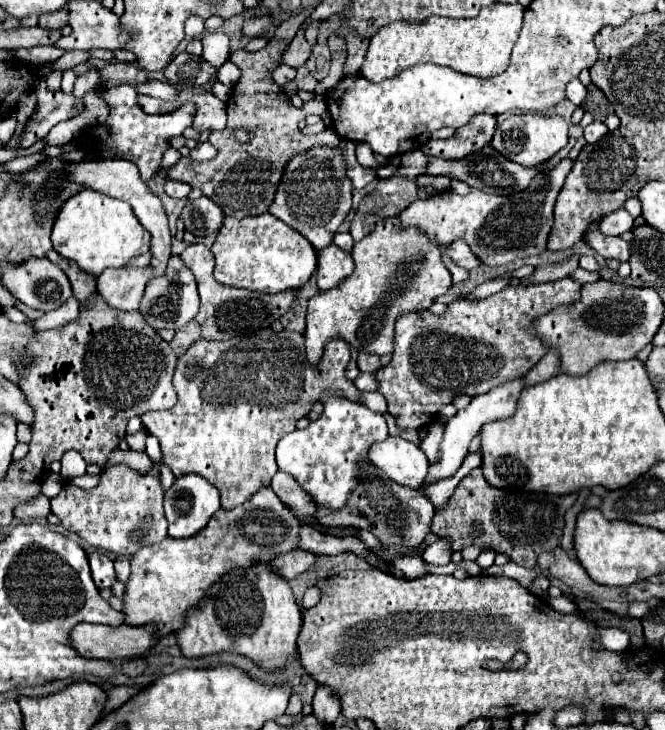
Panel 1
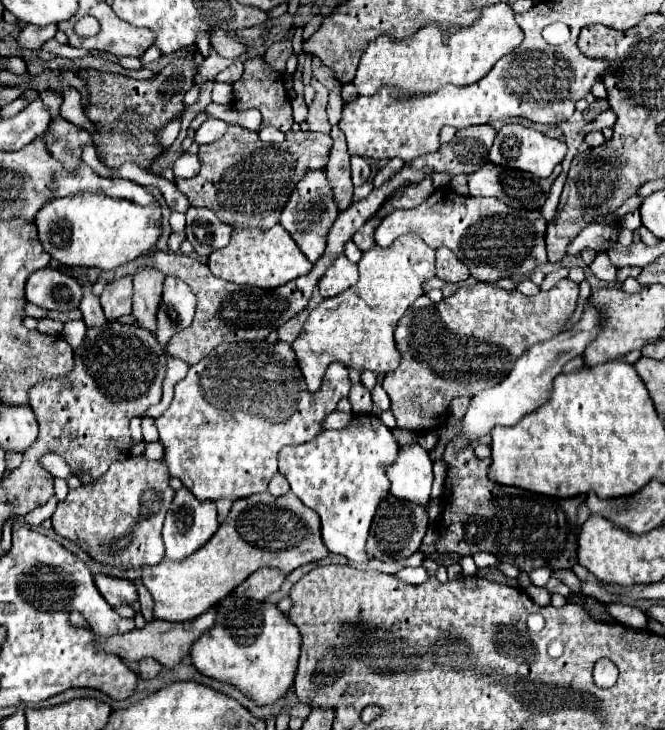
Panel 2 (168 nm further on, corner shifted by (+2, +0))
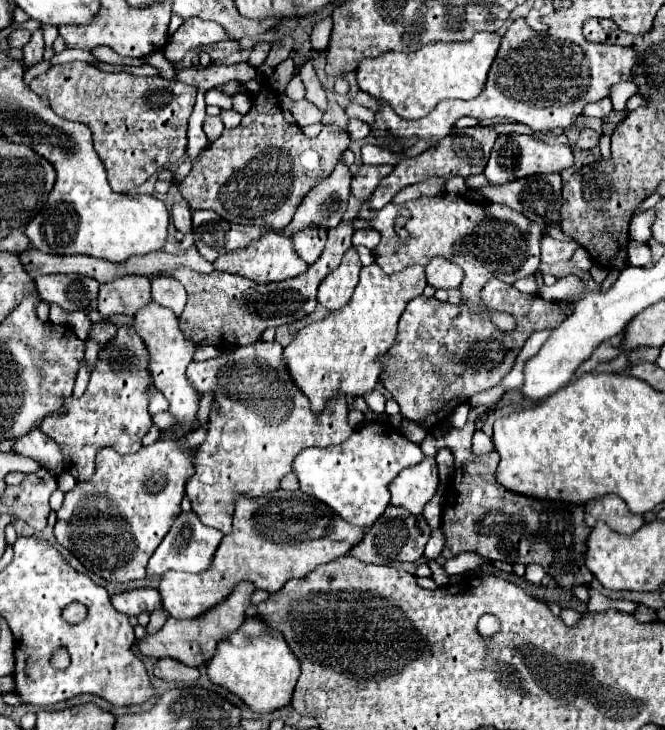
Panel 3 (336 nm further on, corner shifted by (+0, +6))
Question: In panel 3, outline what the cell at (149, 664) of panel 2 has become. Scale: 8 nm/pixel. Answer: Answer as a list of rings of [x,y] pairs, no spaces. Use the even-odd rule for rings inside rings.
[[[161,658],[155,668],[153,668],[155,676],[161,680],[185,680],[185,682],[193,682],[199,678],[199,670],[181,664],[179,660],[173,658]]]

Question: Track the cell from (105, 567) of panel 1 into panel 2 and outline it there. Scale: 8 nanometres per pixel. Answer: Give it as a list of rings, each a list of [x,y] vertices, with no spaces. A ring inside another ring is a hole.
[[[95,574],[95,584],[97,584],[101,596],[111,606],[133,604],[137,600],[137,590],[135,590],[133,584],[129,584],[129,580],[113,578],[113,576],[107,576],[107,574]]]

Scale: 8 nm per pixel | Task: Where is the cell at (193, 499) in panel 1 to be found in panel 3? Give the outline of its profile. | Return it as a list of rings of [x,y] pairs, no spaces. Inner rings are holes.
[[[189,512],[189,514],[179,514],[175,524],[171,526],[169,534],[163,538],[159,548],[153,552],[147,564],[147,576],[149,578],[161,578],[167,570],[179,570],[179,572],[203,572],[211,566],[215,550],[221,542],[223,534],[215,528],[207,528],[201,524],[201,520]]]

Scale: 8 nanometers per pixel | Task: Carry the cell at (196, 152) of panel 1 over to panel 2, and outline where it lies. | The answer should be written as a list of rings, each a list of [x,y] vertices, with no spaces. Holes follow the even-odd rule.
[[[183,152],[173,164],[175,178],[193,178],[193,176],[197,176],[199,170],[201,170],[199,156],[197,154],[189,154],[189,152]]]

